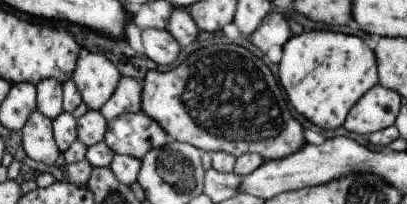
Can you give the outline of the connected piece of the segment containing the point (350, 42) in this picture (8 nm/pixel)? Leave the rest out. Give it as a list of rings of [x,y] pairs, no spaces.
[[[327,30],[290,36],[282,46],[277,74],[291,106],[311,124],[325,130],[341,126],[349,109],[378,84],[375,55],[367,44],[354,35]]]

